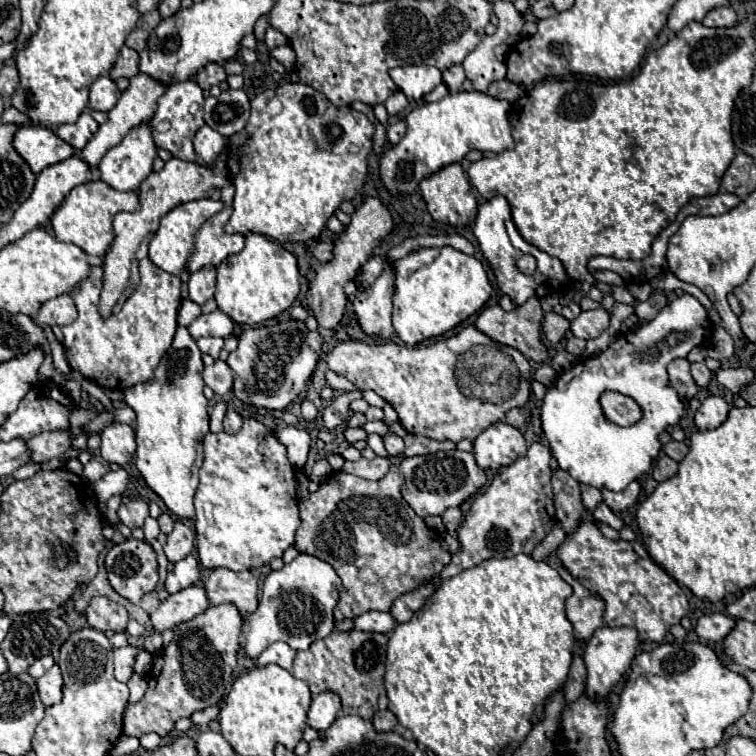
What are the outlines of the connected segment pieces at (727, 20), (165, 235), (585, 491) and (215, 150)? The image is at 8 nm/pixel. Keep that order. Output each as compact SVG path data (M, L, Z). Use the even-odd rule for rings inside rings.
M731 7L713 9L703 19L705 27L733 27L735 23L737 23L737 17L735 17L735 11Z
M195 199L189 203L181 203L175 209L171 209L167 215L161 217L161 225L157 229L157 233L151 239L151 247L149 247L149 259L161 267L167 273L179 275L183 271L183 265L187 261L187 255L193 251L193 237L197 233L197 229L215 213L219 213L223 209L221 201L213 201L213 199Z
M581 485L581 497L583 497L583 505L591 511L601 503L601 491L589 485Z
M203 125L197 131L193 145L195 145L195 153L199 155L199 159L211 165L221 155L221 151L225 151L227 139L223 135L217 135L217 131L213 131L209 125Z

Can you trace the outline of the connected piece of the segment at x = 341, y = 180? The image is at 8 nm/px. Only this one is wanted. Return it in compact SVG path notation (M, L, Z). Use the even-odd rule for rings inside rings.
M285 83L277 89L265 89L251 101L251 117L241 135L229 139L233 155L239 161L239 173L233 177L237 193L233 199L233 211L225 225L225 233L259 233L279 243L297 243L319 237L327 219L345 201L353 199L363 187L367 175L367 157L371 151L375 127L367 117L353 107L335 107L325 95L303 83ZM275 97L283 103L281 113L267 113L267 101Z

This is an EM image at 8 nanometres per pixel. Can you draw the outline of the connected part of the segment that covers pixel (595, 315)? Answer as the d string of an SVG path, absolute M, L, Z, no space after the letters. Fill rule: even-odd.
M605 309L583 311L577 319L571 321L571 333L579 339L599 337L609 327L609 313Z

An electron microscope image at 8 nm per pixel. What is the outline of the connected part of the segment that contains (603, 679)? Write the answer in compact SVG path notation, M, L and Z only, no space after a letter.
M601 627L601 629L597 629L593 633L593 637L587 641L587 647L585 647L585 653L583 653L583 661L585 661L585 667L587 667L585 695L589 699L605 699L607 693L615 687L615 683L623 677L623 673L631 665L637 647L639 647L637 631L633 631L631 627L619 627L619 629Z

